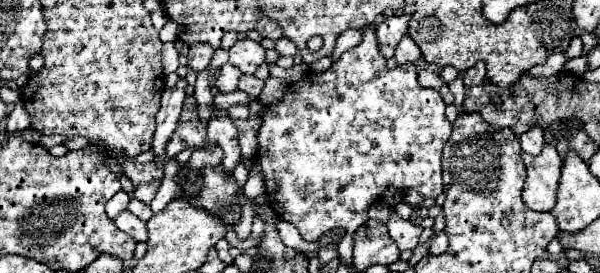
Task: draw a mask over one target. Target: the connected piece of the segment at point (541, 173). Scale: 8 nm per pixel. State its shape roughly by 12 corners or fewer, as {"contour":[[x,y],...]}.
{"contour":[[553,145],[523,155],[523,201],[551,211],[557,201],[561,157]]}

